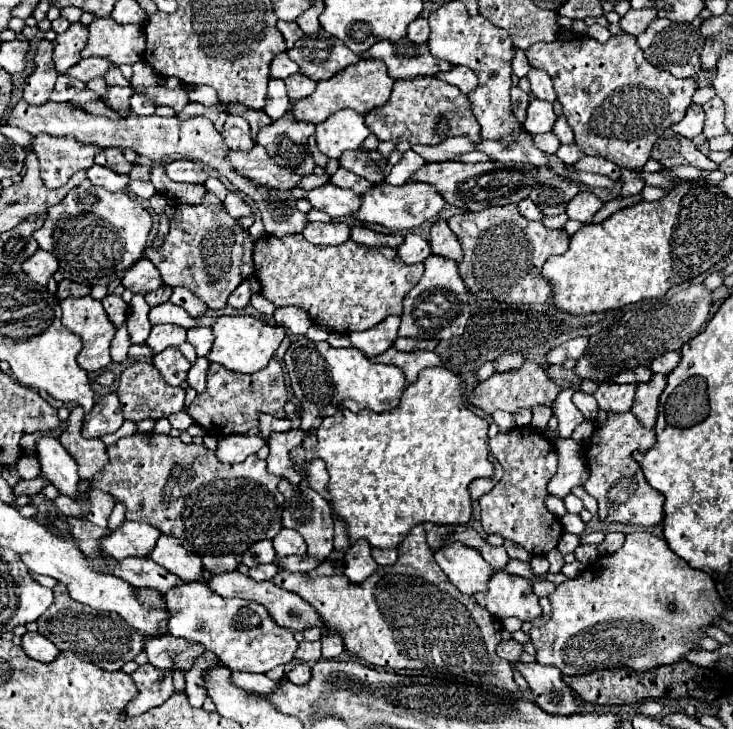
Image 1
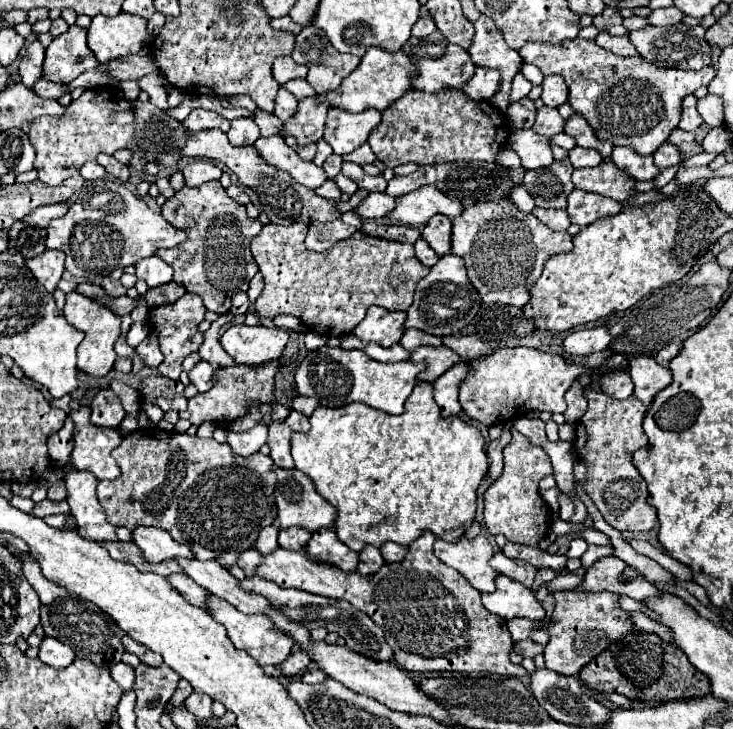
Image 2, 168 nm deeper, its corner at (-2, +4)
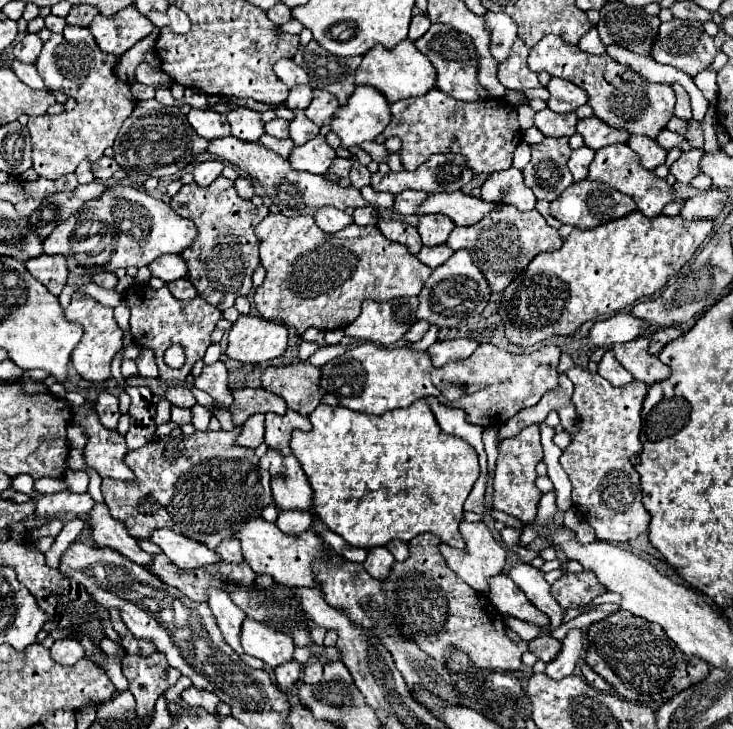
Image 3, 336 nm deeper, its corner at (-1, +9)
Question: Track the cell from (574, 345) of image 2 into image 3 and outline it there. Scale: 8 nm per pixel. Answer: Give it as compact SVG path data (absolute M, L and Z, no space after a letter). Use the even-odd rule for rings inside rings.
M620 313L606 321L594 323L594 327L590 331L590 341L596 347L610 349L614 343L634 341L638 335L642 335L646 331L646 327L648 327L648 323L634 317L632 313Z

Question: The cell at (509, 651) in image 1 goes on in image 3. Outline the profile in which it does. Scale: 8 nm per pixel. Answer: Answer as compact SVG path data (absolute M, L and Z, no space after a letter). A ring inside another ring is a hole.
M540 635L540 637L536 637L534 641L530 641L528 647L530 647L530 651L532 651L540 661L550 663L550 661L556 659L556 655L560 653L562 643L560 643L558 639L554 639L554 637L550 637L550 635Z

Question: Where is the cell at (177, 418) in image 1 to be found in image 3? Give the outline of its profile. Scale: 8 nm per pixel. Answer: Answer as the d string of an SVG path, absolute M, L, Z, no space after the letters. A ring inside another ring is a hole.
M160 399L158 401L158 405L156 405L156 417L154 417L154 421L156 421L156 425L162 425L162 423L168 423L170 421L170 401L168 399Z

